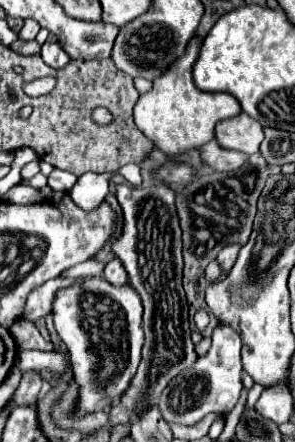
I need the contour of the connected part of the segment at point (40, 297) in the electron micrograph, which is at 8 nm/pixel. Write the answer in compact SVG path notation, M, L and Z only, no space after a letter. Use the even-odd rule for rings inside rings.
M51 279L45 285L33 289L33 293L29 293L29 297L27 297L21 319L37 321L39 317L45 317L47 313L51 313L51 301L53 301L55 291L61 287L69 287L73 281L75 279Z

